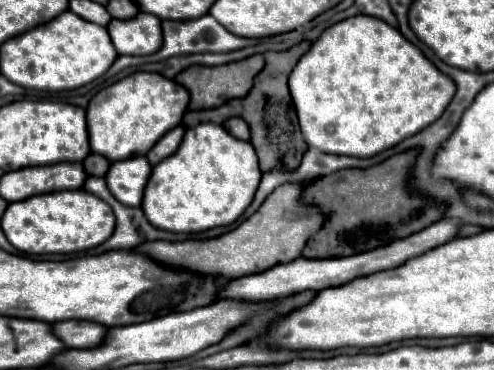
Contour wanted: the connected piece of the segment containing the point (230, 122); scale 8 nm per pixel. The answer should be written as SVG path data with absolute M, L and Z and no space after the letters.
M231 117L231 119L227 119L223 125L225 125L225 129L227 129L231 135L235 135L237 139L243 139L243 141L249 141L249 139L251 139L249 125L247 125L247 121L241 119L241 117Z

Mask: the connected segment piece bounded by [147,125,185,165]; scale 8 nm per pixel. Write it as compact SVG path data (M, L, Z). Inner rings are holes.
M179 125L179 127L175 127L175 129L171 129L169 133L165 133L159 141L157 141L157 145L147 153L147 159L149 159L149 163L151 165L157 165L157 161L163 161L165 157L169 157L171 153L175 153L177 151L177 145L181 143L181 137L185 135L185 127L183 125Z

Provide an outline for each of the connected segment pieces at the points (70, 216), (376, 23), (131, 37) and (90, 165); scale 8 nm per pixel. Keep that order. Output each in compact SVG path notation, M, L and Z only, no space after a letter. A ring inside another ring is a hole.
M85 189L77 191L55 191L45 195L33 195L23 201L9 203L1 227L5 231L5 237L13 247L25 253L77 253L87 251L103 241L113 233L115 229L115 217L113 209L105 205L103 199L99 199L93 193L87 193Z
M365 15L349 17L327 27L295 65L289 77L289 89L305 141L323 153L349 157L373 157L419 133L441 117L455 93L453 79L445 77L397 27Z
M137 13L129 21L111 19L107 31L119 55L151 55L161 47L161 19L151 13Z
M91 153L89 157L85 157L83 165L85 165L85 171L95 177L103 177L109 171L109 161L105 161L105 157L97 157L97 153Z

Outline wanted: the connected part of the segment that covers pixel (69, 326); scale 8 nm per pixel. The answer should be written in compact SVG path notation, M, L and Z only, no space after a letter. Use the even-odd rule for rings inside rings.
M61 321L61 325L53 325L53 331L65 345L89 349L89 345L97 345L97 341L101 341L105 325L89 325L89 321Z

